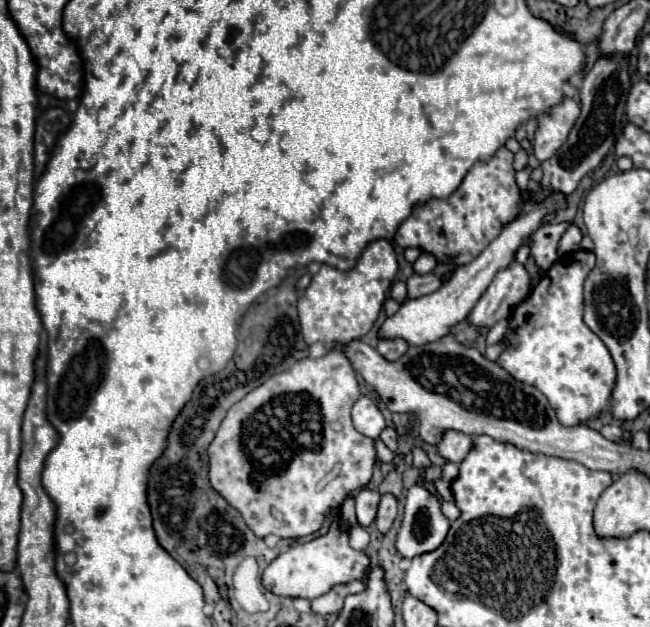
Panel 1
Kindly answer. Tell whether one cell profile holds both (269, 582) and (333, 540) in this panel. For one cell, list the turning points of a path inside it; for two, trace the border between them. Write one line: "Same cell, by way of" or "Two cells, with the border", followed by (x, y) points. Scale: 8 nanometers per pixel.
Same cell, by way of (269, 577), (283, 580), (314, 576)

